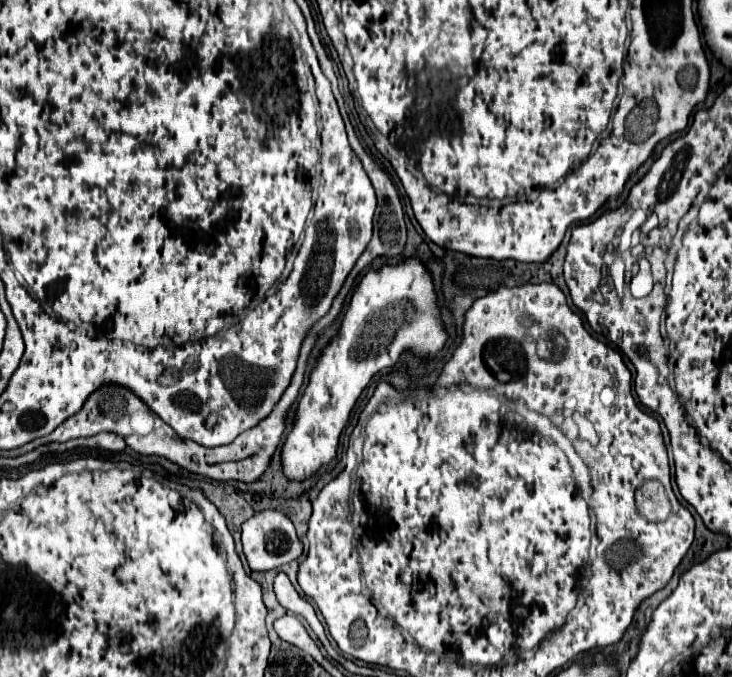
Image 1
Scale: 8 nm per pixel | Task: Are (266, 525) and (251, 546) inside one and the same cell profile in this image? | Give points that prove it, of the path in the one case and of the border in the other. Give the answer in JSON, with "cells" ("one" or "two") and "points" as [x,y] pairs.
{"cells":"one","points":[[253,526]]}

